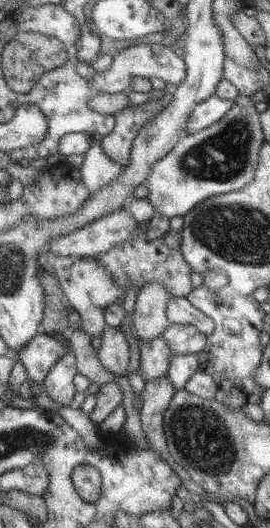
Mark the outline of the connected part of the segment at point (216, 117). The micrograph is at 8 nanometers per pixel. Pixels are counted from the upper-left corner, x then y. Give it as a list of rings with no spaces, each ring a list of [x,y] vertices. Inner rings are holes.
[[[216,94],[202,100],[192,111],[192,115],[190,115],[190,119],[186,123],[186,133],[196,133],[220,121],[232,109],[234,104],[235,101],[222,99]]]

